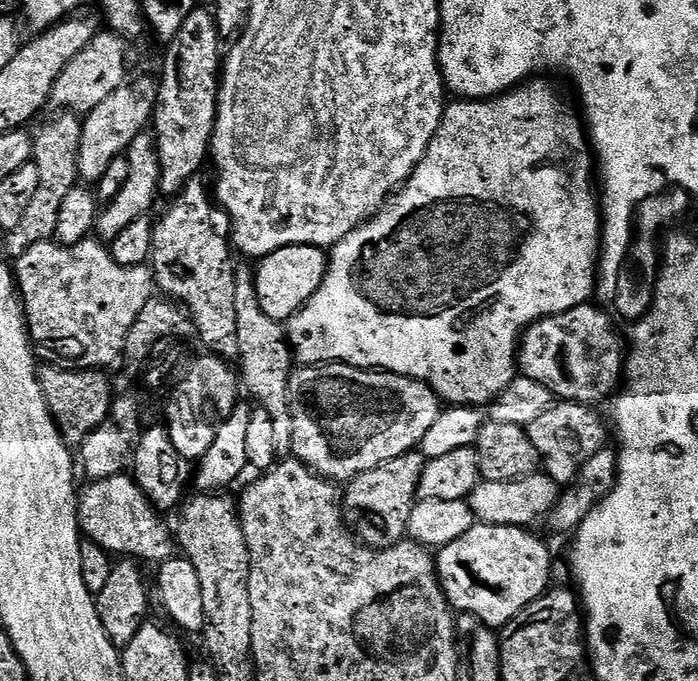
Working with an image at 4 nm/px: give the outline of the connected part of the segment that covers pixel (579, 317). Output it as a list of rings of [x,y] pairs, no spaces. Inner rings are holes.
[[[584,302],[568,312],[527,325],[520,340],[520,352],[518,348],[519,375],[538,382],[560,402],[592,406],[595,400],[602,399],[608,392],[612,371],[621,367],[622,344],[613,321],[597,308]]]

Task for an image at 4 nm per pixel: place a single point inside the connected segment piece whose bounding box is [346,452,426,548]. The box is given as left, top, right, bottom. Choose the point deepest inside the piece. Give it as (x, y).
(379, 493)

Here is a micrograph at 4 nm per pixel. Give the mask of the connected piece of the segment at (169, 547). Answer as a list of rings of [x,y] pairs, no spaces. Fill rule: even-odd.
[[[131,475],[111,476],[83,486],[80,501],[74,504],[76,522],[79,531],[85,537],[88,535],[102,551],[121,552],[121,557],[135,558],[137,561],[149,560],[152,566],[173,559],[174,541],[169,525],[165,521],[163,524],[154,513],[147,512],[145,506],[140,504],[142,493]]]

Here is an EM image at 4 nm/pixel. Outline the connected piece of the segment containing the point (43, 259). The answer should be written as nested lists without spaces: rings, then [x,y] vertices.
[[[85,238],[70,246],[55,242],[37,242],[19,253],[15,257],[16,268],[14,264],[14,284],[19,295],[24,295],[22,316],[26,321],[26,332],[33,345],[40,344],[39,359],[41,356],[44,360],[64,360],[60,362],[76,370],[95,369],[99,365],[96,363],[100,360],[100,351],[104,344],[115,338],[116,331],[118,336],[129,317],[139,312],[146,303],[144,276],[140,270],[124,268],[114,262],[110,258],[109,249],[103,243],[93,240]]]

